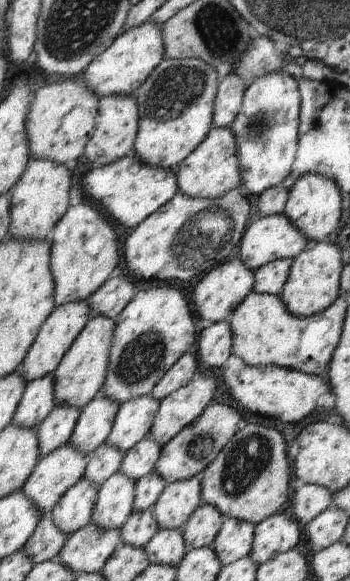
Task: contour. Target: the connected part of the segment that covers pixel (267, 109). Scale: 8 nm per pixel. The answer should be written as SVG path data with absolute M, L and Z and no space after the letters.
M285 68L248 83L240 114L229 130L236 138L241 180L249 197L260 196L264 190L278 186L290 175L298 151L300 108L299 80Z

